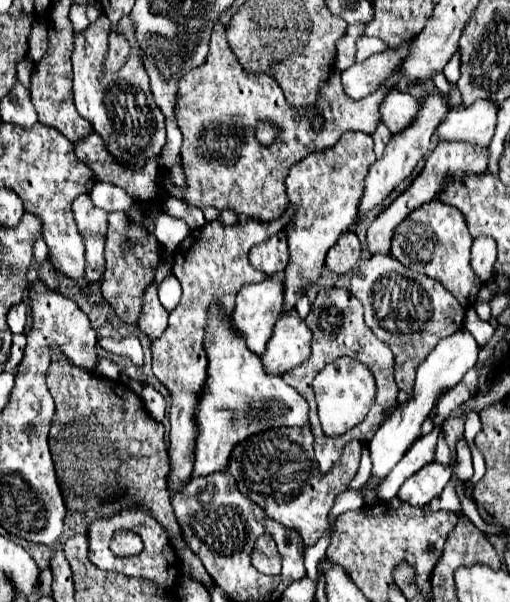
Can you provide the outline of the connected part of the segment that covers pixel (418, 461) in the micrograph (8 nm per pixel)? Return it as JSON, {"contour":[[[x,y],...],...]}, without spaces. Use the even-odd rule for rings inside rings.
{"contour":[[[437,426],[431,434],[427,436],[421,436],[407,452],[405,456],[399,460],[399,464],[389,472],[389,476],[381,482],[381,488],[379,488],[379,498],[381,500],[391,500],[399,486],[409,478],[413,476],[415,472],[419,472],[423,466],[435,462],[435,444],[437,444],[437,436],[439,436],[441,428]]]}

